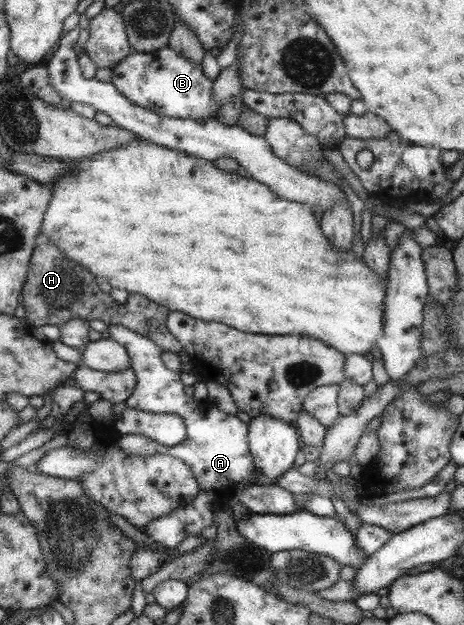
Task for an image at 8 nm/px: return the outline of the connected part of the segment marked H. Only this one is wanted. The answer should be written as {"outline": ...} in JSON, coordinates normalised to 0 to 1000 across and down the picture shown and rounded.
{"outline":[[[82,378],[73,405],[67,406],[65,429],[58,430],[56,454],[50,456],[43,483],[54,494],[52,512],[71,523],[93,518],[131,520],[155,509],[179,512],[220,512],[228,520],[261,520],[274,528],[295,530],[325,547],[338,550],[347,562],[384,566],[392,563],[390,550],[360,528],[358,509],[364,501],[360,493],[338,490],[334,483],[317,480],[306,470],[284,470],[269,480],[269,486],[256,486],[239,480],[235,469],[222,470],[205,445],[175,432],[166,422],[149,419],[136,406],[127,406],[123,397],[106,390],[106,382]]]}

